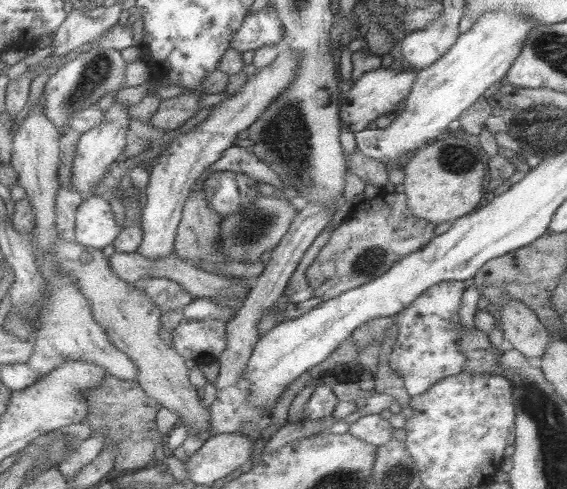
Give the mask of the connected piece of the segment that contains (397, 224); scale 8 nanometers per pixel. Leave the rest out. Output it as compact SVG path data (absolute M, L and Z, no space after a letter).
M380 190L372 199L364 199L350 207L340 219L341 224L332 231L328 242L305 273L314 296L322 298L323 302L374 281L437 236L437 226L414 215L404 192Z

